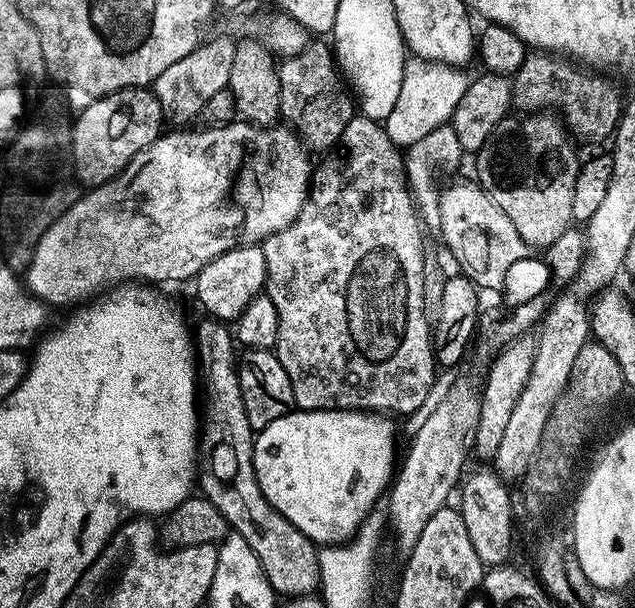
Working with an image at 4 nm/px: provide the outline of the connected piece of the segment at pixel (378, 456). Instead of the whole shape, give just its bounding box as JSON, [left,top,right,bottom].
[253,409,397,546]

